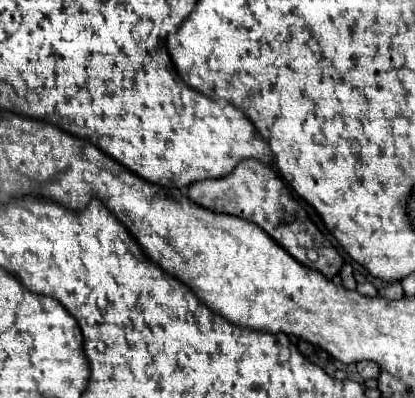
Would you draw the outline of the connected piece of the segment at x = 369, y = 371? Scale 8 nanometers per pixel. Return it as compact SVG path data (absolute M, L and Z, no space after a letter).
M359 361L357 371L363 379L377 379L377 375L379 375L379 367L373 361Z

